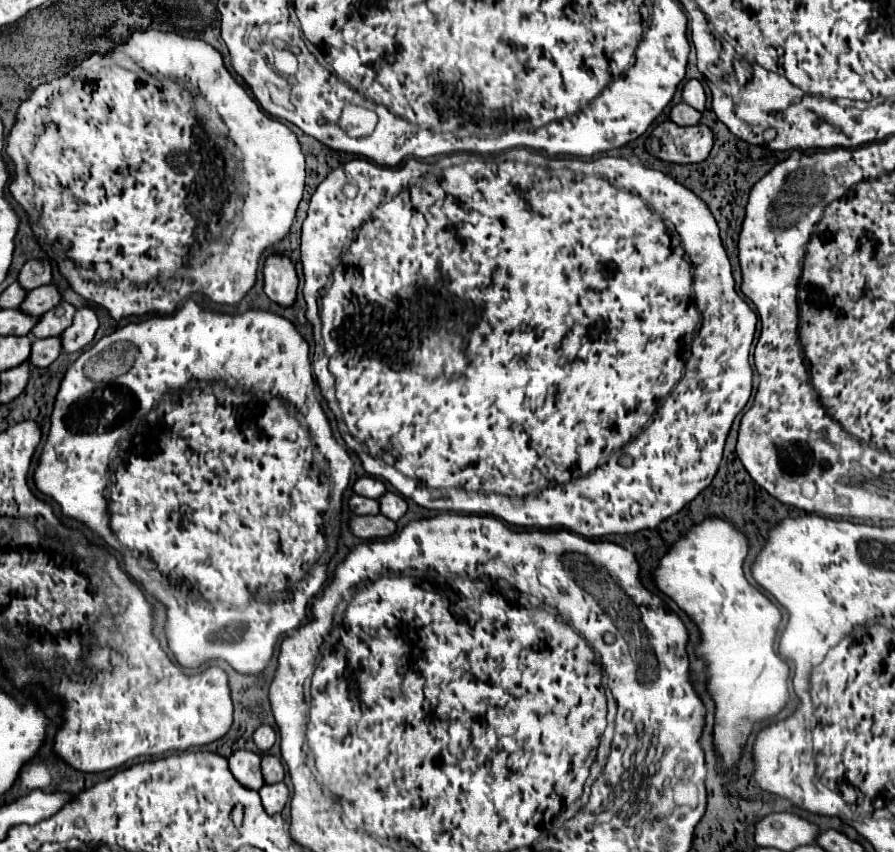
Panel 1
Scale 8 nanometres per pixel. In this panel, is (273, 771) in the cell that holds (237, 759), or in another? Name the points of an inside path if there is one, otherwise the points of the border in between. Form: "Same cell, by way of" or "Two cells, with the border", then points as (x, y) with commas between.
Two cells, with the border (261, 753), (261, 769), (264, 775), (265, 783)

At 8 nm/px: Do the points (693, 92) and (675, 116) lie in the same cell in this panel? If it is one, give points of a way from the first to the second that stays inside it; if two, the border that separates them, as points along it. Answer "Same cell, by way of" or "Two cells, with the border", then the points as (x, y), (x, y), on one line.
Two cells, with the border (683, 101), (686, 102), (686, 104), (689, 104), (690, 106), (697, 108), (700, 112), (703, 112)

